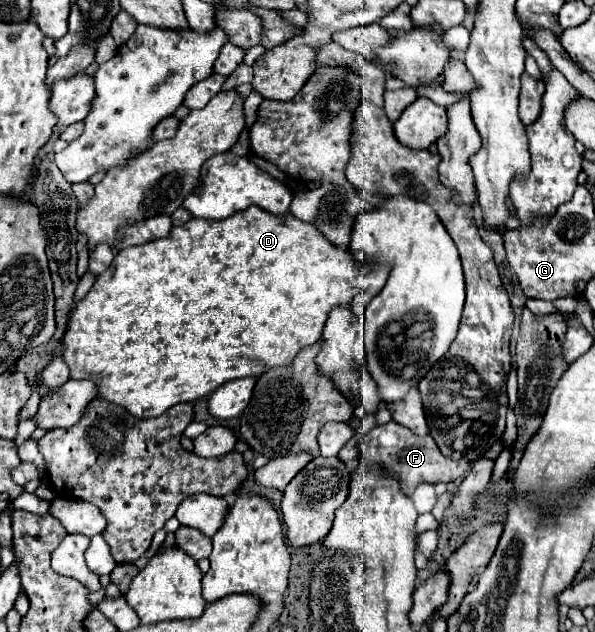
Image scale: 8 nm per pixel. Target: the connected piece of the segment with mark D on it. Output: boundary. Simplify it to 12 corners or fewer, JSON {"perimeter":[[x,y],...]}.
{"perimeter":[[253,206],[117,252],[73,380],[141,420],[287,366],[374,297]]}

